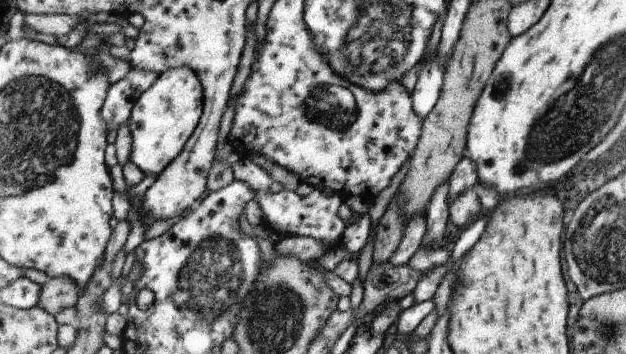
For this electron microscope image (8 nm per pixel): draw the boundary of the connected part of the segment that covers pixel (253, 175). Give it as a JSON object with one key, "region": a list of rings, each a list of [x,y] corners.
{"region":[[[251,158],[237,160],[232,165],[236,173],[236,179],[243,180],[248,183],[255,191],[254,198],[263,213],[265,225],[273,227],[285,237],[293,235],[303,235],[322,240],[323,245],[326,244],[330,248],[335,248],[343,237],[343,233],[347,229],[345,221],[339,217],[339,207],[344,203],[339,192],[313,189],[308,196],[297,195],[294,191],[281,190],[277,194],[269,193],[269,187],[273,182],[271,175],[264,171]]]}

